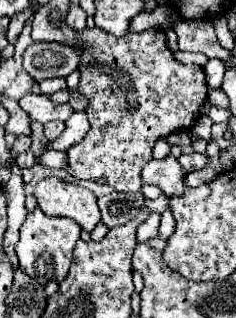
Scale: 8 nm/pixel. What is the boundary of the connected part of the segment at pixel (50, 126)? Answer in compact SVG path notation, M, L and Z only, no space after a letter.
M49 121L49 123L45 125L45 137L47 137L49 141L55 141L55 139L63 133L63 129L65 129L65 123L63 123L63 121Z

